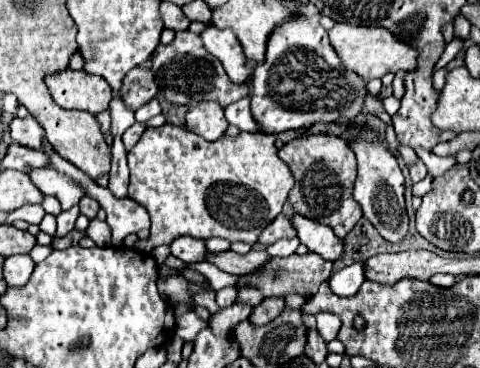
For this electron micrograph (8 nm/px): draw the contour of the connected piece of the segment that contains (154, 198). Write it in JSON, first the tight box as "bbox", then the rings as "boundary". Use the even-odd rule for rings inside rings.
{"bbox":[128,125,294,253],"boundary":[[[162,125],[156,129],[146,129],[140,141],[128,151],[130,167],[130,187],[128,197],[140,203],[152,219],[150,237],[146,241],[138,239],[134,249],[150,253],[158,245],[168,245],[172,239],[183,235],[190,237],[222,237],[228,241],[244,241],[254,245],[262,229],[272,223],[294,185],[292,173],[276,155],[274,147],[276,135],[266,133],[240,133],[236,137],[222,135],[216,141],[206,141],[200,135],[174,125]]]}

